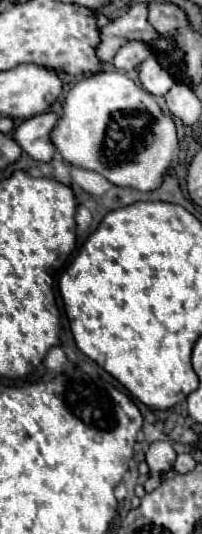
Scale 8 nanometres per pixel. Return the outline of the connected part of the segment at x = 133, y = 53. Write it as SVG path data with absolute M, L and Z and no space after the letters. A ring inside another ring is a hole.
M131 40L131 42L123 44L123 46L117 50L117 54L115 54L115 58L113 58L111 62L113 62L115 68L125 70L125 72L131 72L131 70L135 70L145 58L149 58L151 54L153 54L153 52L151 52L151 48L149 48L145 42Z

